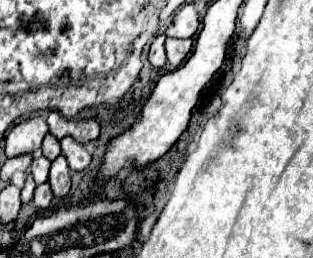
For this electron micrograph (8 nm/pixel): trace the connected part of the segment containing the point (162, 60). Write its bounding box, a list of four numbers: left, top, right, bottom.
[149,35,167,69]

